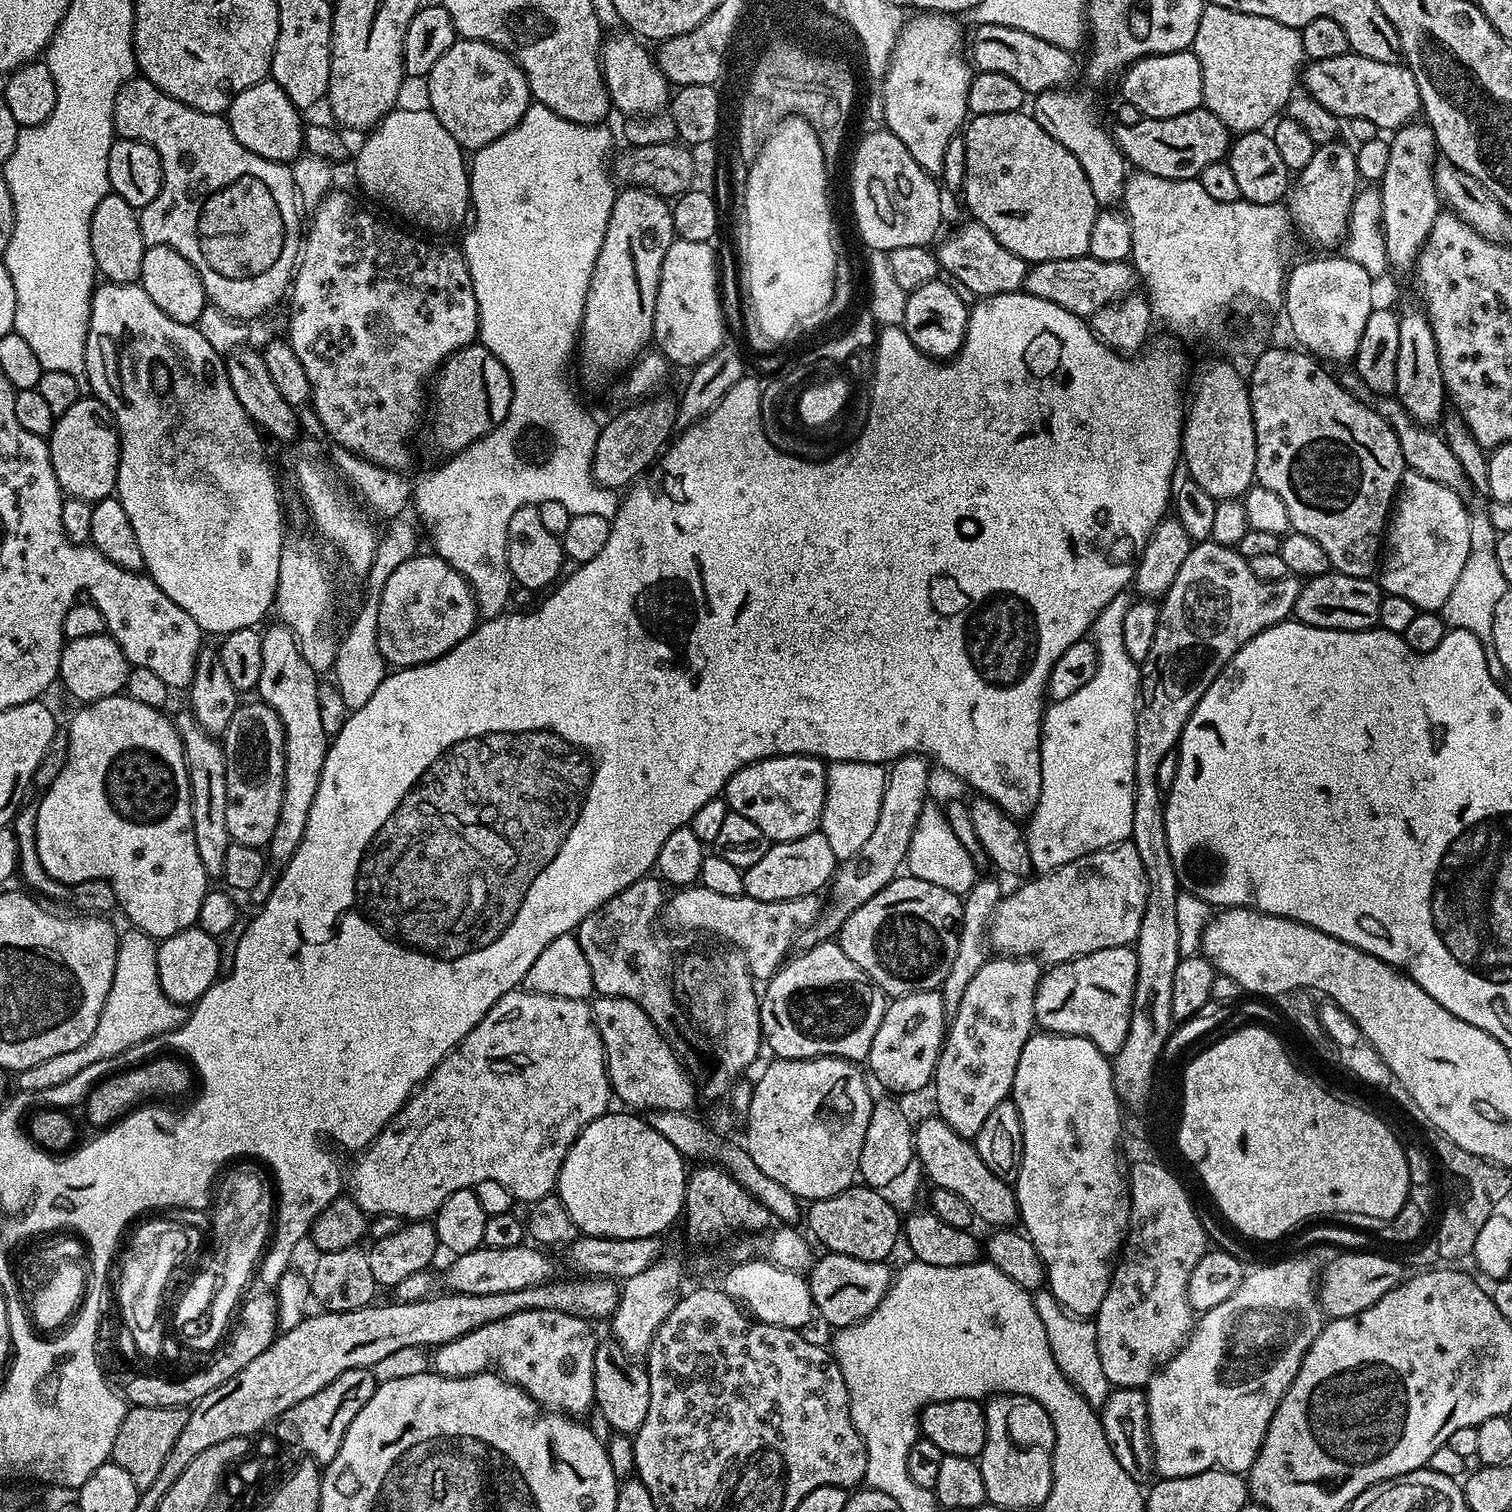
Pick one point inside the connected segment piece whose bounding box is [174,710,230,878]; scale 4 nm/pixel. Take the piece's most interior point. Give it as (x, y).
(203, 754)

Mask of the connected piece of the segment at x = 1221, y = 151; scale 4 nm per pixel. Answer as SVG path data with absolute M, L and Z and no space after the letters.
M1205 106L1170 118L1143 118L1134 126L1116 124L1114 135L1124 159L1133 169L1166 179L1195 180L1206 166L1225 159L1230 147L1229 129Z

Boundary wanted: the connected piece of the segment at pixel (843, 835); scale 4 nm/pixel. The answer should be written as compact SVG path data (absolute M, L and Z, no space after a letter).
M857 760L836 762L828 768L828 789L824 799L824 813L820 815L820 828L837 861L848 860L870 838L878 822L880 803L884 797L886 772L881 765Z

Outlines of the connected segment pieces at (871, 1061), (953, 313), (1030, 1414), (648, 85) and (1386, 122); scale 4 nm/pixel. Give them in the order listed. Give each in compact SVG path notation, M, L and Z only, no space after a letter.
M939 991L895 997L885 1007L878 1034L874 1034L874 1042L870 1042L866 1068L871 1079L892 1092L916 1092L927 1084L929 1087L936 1074L945 1035L946 1017Z
M938 278L934 282L926 282L926 286L918 286L918 290L908 293L906 314L902 327L904 333L910 338L910 342L914 342L914 346L918 346L920 352L943 361L959 353L960 347L964 345L964 335L968 329L970 311L969 305L967 303L964 305L963 298L965 299L944 278Z
M1000 1394L991 1401L992 1405L987 1405L986 1415L988 1417L988 1437L984 1443L984 1450L978 1457L978 1463L982 1470L982 1482L986 1482L986 1494L988 1495L987 1503L997 1504L1006 1510L1012 1508L1036 1508L1039 1509L1050 1494L1052 1484L1052 1451L1054 1450L1055 1434L1054 1423L1051 1422L1050 1414L1040 1405L1039 1401L1029 1396L1018 1396L1015 1394Z
M628 30L623 31L624 32L617 31L615 34L612 34L612 35L617 34L617 36L612 36L609 38L609 40L607 37L607 39L603 41L602 47L600 49L600 71L603 72L604 74L604 85L606 86L606 90L608 91L608 99L610 101L611 107L615 109L615 111L617 108L618 111L625 112L626 114L625 117L628 118L635 118L637 116L651 116L653 114L659 113L661 109L663 109L660 107L662 107L663 104L665 107L665 105L667 105L670 100L670 85L668 83L668 79L664 77L664 75L662 74L662 70L657 66L655 55L653 55L651 51L647 52L647 50L643 48L643 46L645 47L645 45L641 43L641 41L637 39L637 37L633 35L631 31Z
M1351 50L1338 58L1311 61L1303 69L1302 88L1337 118L1370 118L1378 130L1401 128L1422 112L1418 82L1407 66L1374 62L1374 58L1359 56Z

